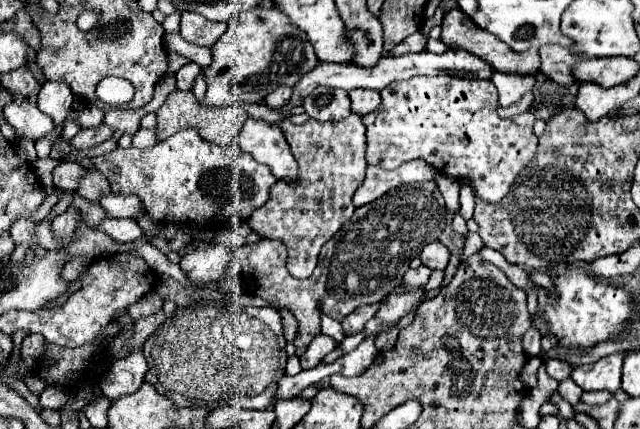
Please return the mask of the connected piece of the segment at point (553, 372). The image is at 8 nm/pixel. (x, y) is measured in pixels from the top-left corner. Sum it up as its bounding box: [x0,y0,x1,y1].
[545,358,571,380]

